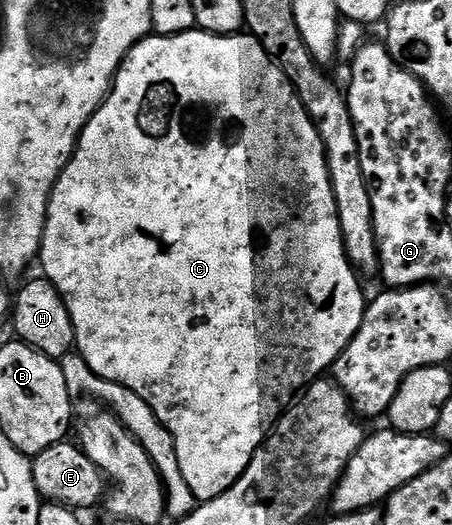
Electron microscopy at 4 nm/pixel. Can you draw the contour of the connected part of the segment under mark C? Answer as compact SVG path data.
M194 28L185 34L150 36L144 38L139 44L135 44L135 48L131 48L131 52L117 70L117 75L113 77L113 88L106 96L105 103L93 113L91 120L83 128L81 139L77 142L77 151L73 153L73 159L67 163L59 180L53 183L45 217L45 231L41 241L40 262L42 268L45 269L42 270L44 277L49 279L49 283L56 288L59 296L63 296L63 304L67 304L67 312L71 316L71 324L75 332L76 353L83 356L83 360L91 368L91 372L97 374L97 377L111 380L123 388L131 388L131 392L140 396L151 408L151 412L155 412L155 416L161 421L163 428L167 428L167 432L171 432L171 440L175 440L175 456L179 456L179 469L183 471L183 480L187 480L187 488L191 488L191 492L201 502L210 502L213 498L223 496L223 492L230 490L239 480L239 476L243 476L243 472L247 472L254 452L264 444L267 437L265 421L269 421L269 424L276 423L290 403L294 401L298 392L304 391L310 384L318 381L324 375L321 374L324 370L326 373L337 363L337 357L347 348L347 344L351 344L355 332L359 332L367 305L367 297L365 298L364 292L361 291L362 279L353 269L353 265L349 263L349 258L345 254L323 140L319 136L315 124L307 116L303 104L298 100L292 84L285 78L285 74L277 67L276 62L270 58L269 53L248 32L209 34L206 30Z

